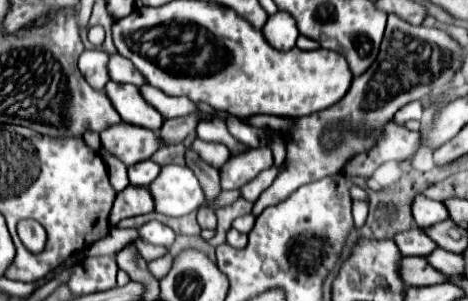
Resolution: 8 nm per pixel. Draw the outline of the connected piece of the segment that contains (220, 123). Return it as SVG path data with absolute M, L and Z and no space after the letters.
M213 115L211 121L199 121L199 125L197 125L197 137L203 139L203 141L217 141L217 143L227 145L231 149L231 155L235 151L247 149L241 143L235 143L235 139L231 137L231 133L227 131L225 121L219 119L219 117L215 117L215 115Z

